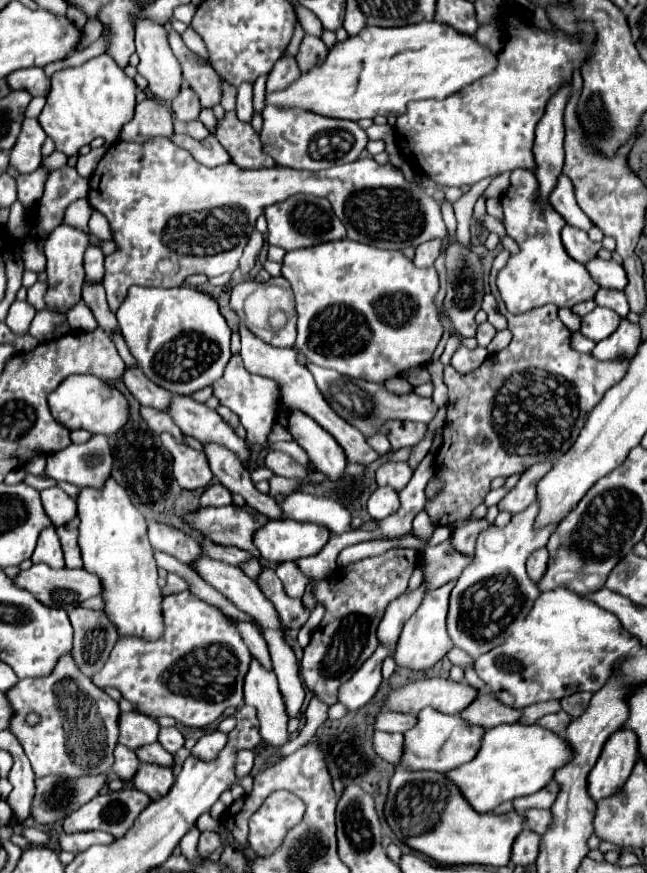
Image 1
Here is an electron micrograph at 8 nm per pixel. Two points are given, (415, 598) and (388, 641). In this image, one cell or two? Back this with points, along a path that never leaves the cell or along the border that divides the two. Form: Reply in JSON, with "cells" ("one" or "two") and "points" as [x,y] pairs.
{"cells":"one","points":[[394,619]]}

